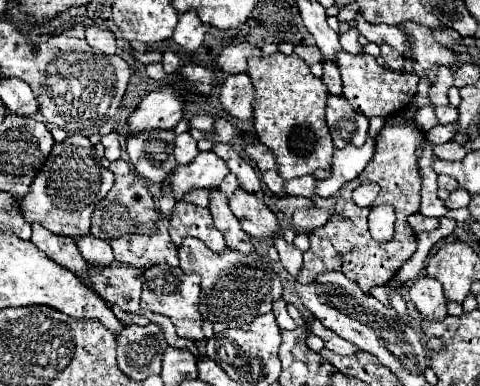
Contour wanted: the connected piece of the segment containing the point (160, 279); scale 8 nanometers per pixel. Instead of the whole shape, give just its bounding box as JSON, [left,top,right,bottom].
[140,264,204,340]

